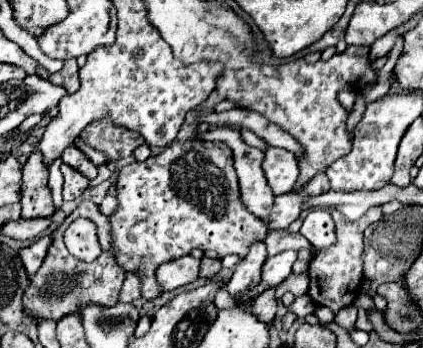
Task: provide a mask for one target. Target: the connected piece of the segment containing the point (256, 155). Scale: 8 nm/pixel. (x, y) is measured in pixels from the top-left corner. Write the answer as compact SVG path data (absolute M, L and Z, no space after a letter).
M215 127L205 133L197 135L199 139L207 141L223 141L231 147L235 155L235 171L241 183L241 197L245 205L249 205L249 211L261 219L267 219L273 209L273 191L269 189L269 183L265 181L265 173L261 167L261 161L265 153L257 147L251 147L243 141L239 129L233 127Z

